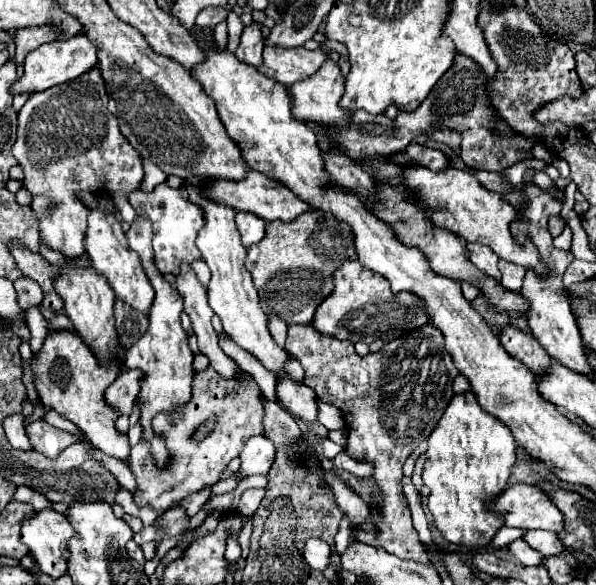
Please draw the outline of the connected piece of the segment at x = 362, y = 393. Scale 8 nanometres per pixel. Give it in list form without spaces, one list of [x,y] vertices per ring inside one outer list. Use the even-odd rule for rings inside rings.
[[[429,323],[421,331],[387,343],[383,351],[359,357],[349,341],[321,335],[311,325],[289,325],[285,349],[301,361],[305,385],[315,389],[319,401],[343,411],[349,437],[345,453],[373,465],[371,479],[379,487],[379,501],[369,505],[373,531],[361,533],[351,529],[349,539],[357,537],[365,545],[377,545],[401,559],[429,565],[429,557],[411,523],[401,477],[405,459],[437,427],[437,421],[453,397],[451,385],[459,371],[443,345],[443,333]]]

